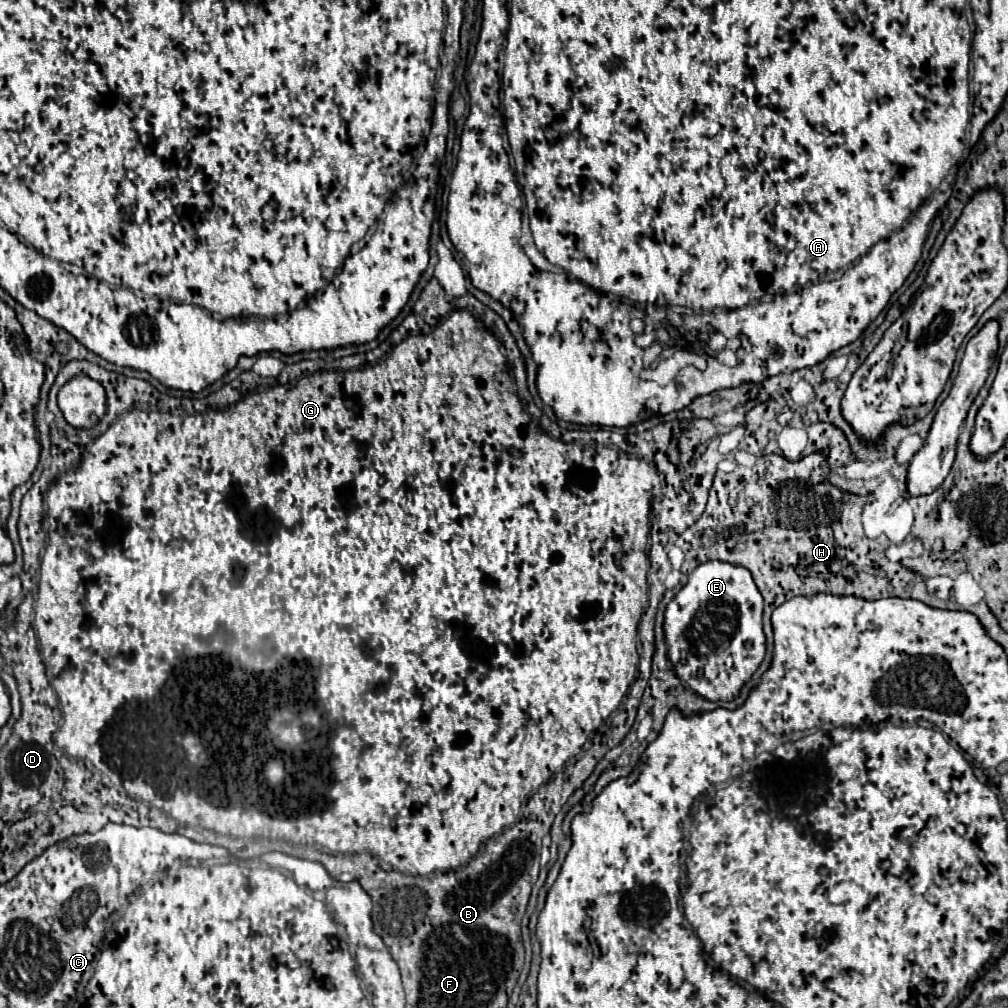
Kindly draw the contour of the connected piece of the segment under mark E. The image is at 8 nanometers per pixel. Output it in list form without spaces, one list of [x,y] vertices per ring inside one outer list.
[[[707,561],[701,563],[691,575],[687,585],[675,595],[665,611],[665,635],[667,651],[679,679],[697,695],[709,701],[733,701],[745,681],[757,671],[765,657],[765,635],[763,635],[763,597],[743,565]]]

